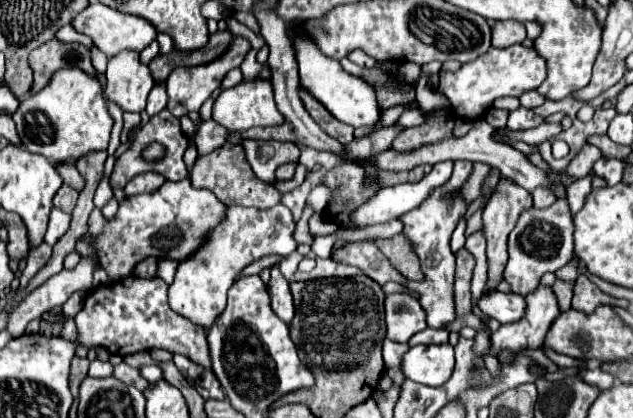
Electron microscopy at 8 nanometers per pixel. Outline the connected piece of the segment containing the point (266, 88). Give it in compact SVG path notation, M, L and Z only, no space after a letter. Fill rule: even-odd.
M262 78L242 80L240 84L236 84L228 90L222 90L214 102L212 118L218 124L222 124L234 132L242 132L242 130L248 130L254 126L278 126L284 122L282 114L276 108L276 102L274 102L272 84L270 84L270 80L262 80Z

